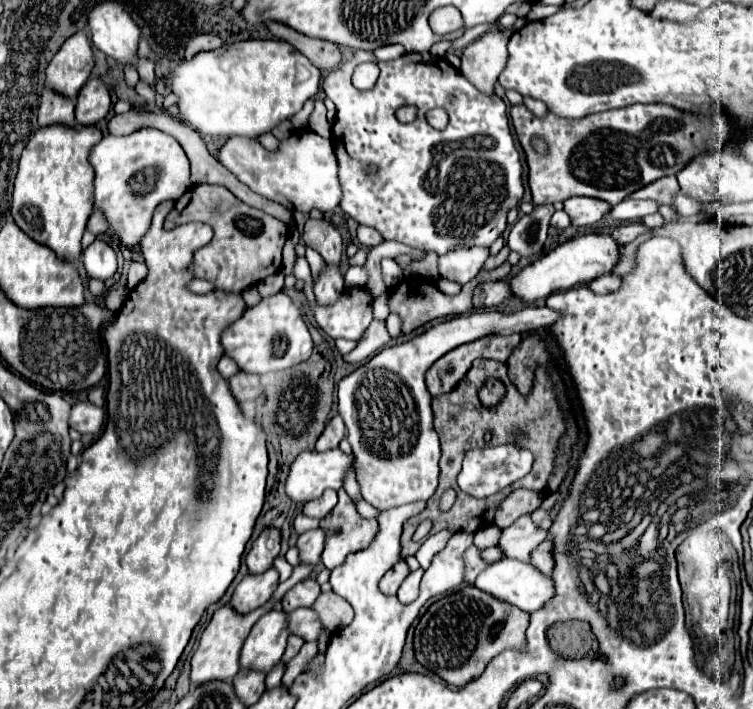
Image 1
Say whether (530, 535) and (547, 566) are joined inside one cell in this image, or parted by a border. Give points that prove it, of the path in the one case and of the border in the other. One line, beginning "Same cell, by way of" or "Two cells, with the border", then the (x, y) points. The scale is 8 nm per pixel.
Two cells, with the border (531, 562), (532, 552), (542, 542), (544, 542), (544, 540), (550, 538)

